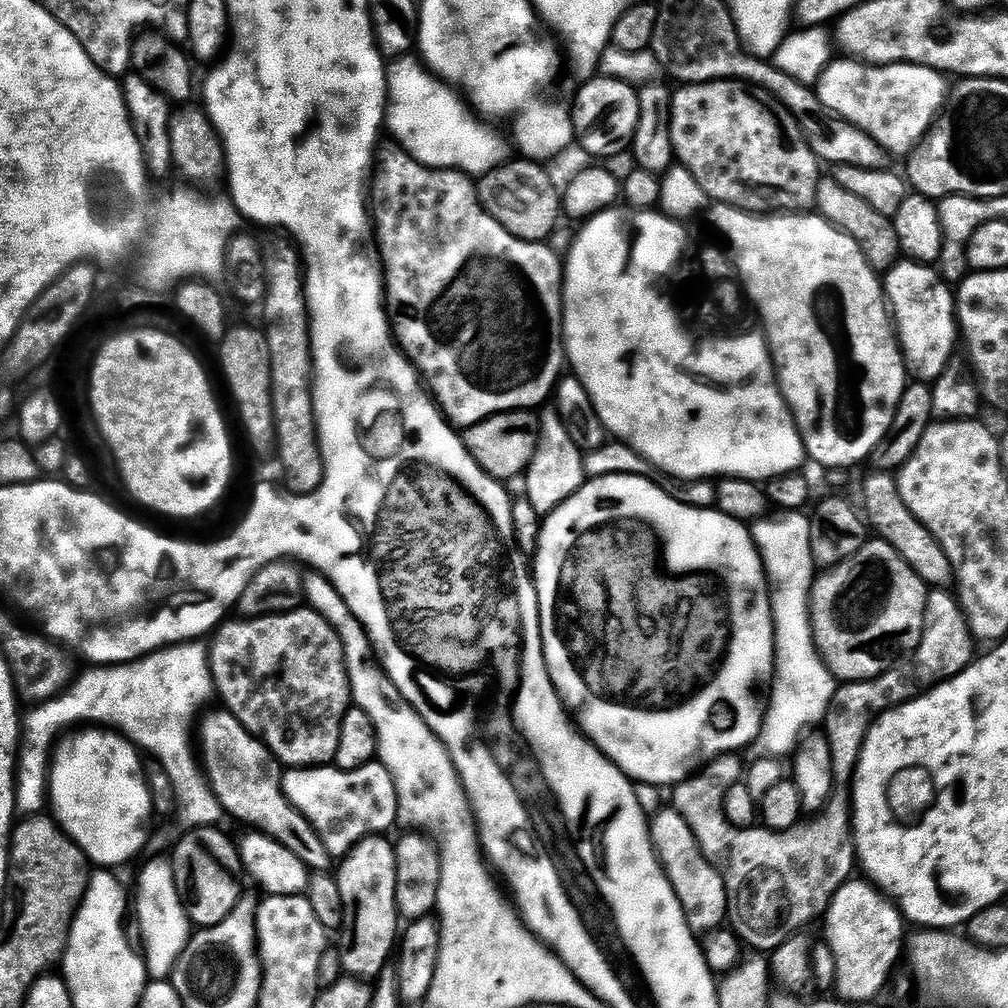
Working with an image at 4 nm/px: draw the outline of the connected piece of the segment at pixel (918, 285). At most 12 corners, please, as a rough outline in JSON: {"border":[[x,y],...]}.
{"border":[[909,259],[882,283],[909,377],[958,348],[953,289]]}

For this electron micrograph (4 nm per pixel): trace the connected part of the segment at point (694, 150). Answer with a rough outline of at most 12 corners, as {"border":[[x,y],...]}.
{"border":[[768,92],[672,97],[672,150],[709,201],[815,209],[821,161]]}

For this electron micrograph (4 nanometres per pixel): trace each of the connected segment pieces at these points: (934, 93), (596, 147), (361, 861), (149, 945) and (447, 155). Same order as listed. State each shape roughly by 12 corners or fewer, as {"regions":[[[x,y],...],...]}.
{"regions":[[[836,58],[814,91],[893,157],[945,111],[945,73]],[[593,75],[571,105],[575,139],[592,156],[629,151],[639,91]],[[357,841],[335,869],[340,964],[375,981],[402,917],[396,845]],[[171,859],[140,872],[134,912],[152,980],[168,980],[194,925]],[[415,55],[387,65],[387,131],[427,168],[505,163],[457,89]]]}

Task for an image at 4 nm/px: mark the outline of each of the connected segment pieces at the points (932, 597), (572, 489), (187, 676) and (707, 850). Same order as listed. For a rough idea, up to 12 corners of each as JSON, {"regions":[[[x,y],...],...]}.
{"regions":[[[929,591],[922,642],[873,680],[837,687],[826,739],[856,779],[875,717],[972,663],[959,599]],[[554,410],[526,475],[541,518],[586,482],[584,453]],[[189,642],[92,666],[22,720],[16,807],[40,814],[63,728],[103,726],[170,774],[178,820],[226,813],[194,755],[214,688]],[[736,759],[675,785],[736,936],[771,953],[857,867],[850,792],[785,832],[735,828]]]}

